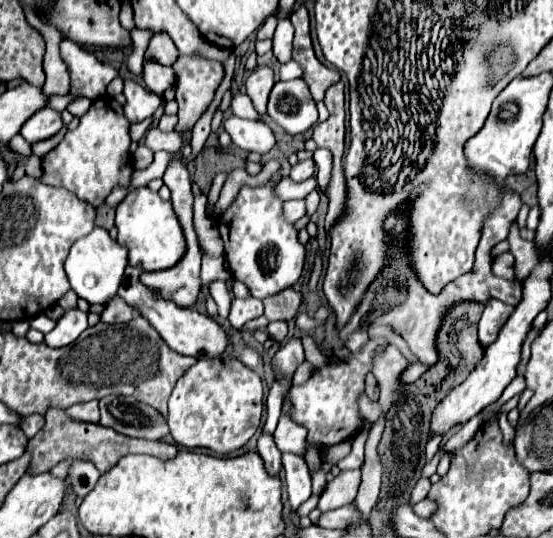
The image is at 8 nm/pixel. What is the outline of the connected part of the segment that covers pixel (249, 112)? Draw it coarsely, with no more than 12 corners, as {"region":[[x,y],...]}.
{"region":[[233,96],[231,110],[241,118],[263,120],[247,96]]}

